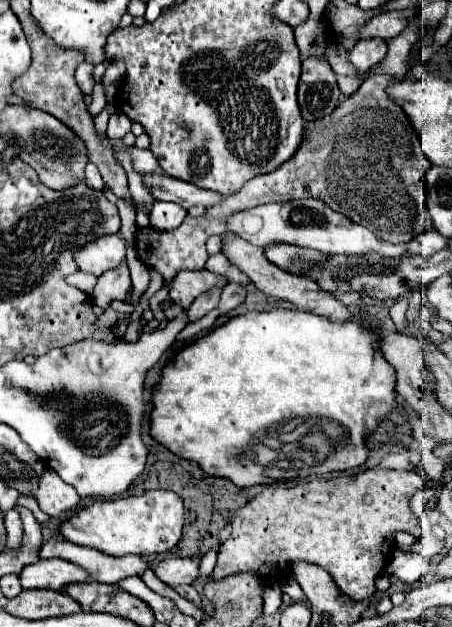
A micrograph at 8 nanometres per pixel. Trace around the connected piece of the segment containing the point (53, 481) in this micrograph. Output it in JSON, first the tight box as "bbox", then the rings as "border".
{"bbox":[37,468,79,518],"border":[[[47,468],[43,472],[43,478],[39,482],[39,494],[37,494],[37,502],[39,508],[51,516],[57,518],[61,514],[69,514],[77,508],[79,504],[79,494],[73,486],[69,486],[67,482],[63,482],[51,468]]]}

